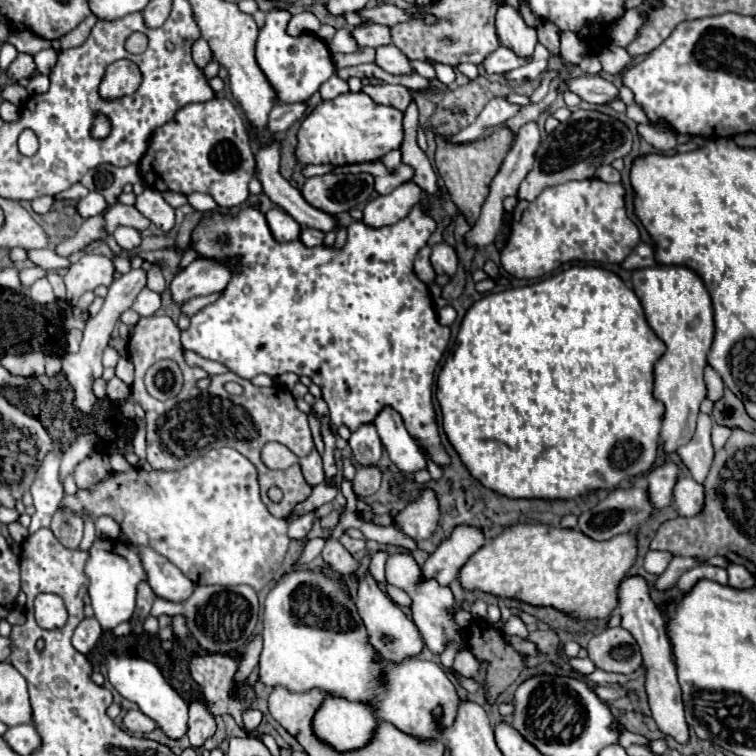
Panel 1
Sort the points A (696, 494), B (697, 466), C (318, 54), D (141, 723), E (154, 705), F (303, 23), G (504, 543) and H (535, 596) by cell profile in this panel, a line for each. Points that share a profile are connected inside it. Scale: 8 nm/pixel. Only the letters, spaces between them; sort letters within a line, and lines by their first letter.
A
B
C
D
E
F
G H

